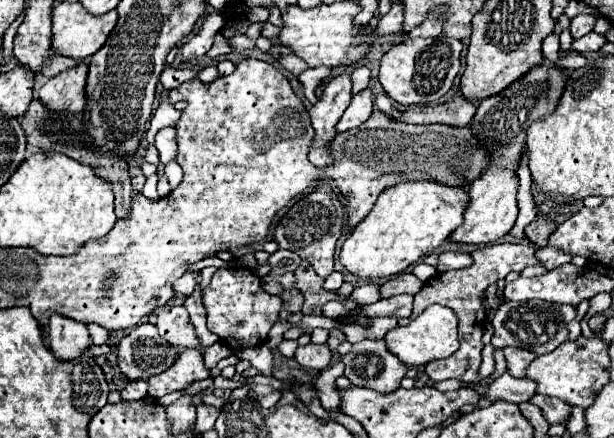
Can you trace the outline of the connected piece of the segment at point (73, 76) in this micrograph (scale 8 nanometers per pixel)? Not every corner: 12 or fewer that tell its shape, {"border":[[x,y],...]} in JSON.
{"border":[[87,64],[45,82],[39,100],[57,114],[85,106]]}

